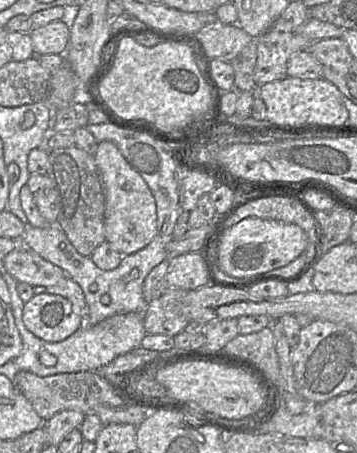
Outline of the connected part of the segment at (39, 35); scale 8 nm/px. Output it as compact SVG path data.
M57 20L46 26L32 29L30 37L35 56L64 55L68 48L70 27L62 20Z

